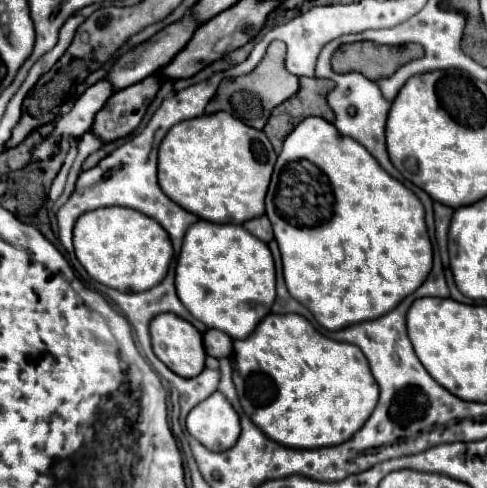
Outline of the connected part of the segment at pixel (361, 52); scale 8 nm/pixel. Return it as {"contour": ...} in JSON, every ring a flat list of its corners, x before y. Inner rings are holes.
{"contour":[[361,41,339,47,331,59,331,65,337,73,357,71,371,81,379,81,383,77,393,75,397,67,421,57,423,57,423,47,415,43,409,43,405,47,377,45,377,57,375,57,375,45,371,41]]}

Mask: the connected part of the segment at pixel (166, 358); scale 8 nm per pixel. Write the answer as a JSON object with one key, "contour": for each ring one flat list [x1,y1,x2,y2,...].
{"contour":[[161,313,153,319,151,343,155,355,181,377,197,377,205,367,201,333,177,315]]}

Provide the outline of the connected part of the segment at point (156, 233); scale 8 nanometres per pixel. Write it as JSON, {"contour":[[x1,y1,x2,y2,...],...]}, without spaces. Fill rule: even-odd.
{"contour":[[105,207,81,215,73,229,73,245,79,263,93,279,125,293,145,291,161,283,173,259,169,233,155,219,125,207]]}

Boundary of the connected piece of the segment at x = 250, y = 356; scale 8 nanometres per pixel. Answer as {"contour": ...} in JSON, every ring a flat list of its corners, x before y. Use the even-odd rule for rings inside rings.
{"contour":[[269,313,247,339,233,341,231,365,243,411,269,439,285,447,319,449,349,441,379,399,379,387,363,351,351,343,327,339,305,317,293,313]]}

